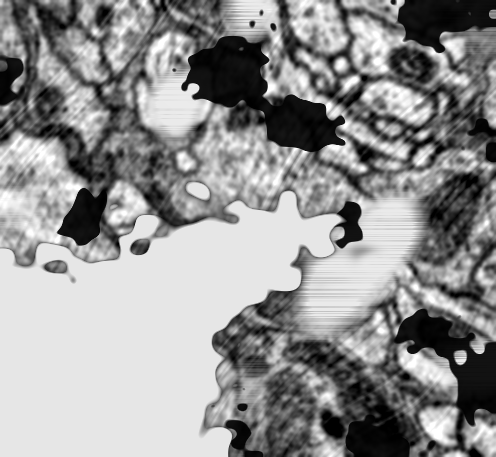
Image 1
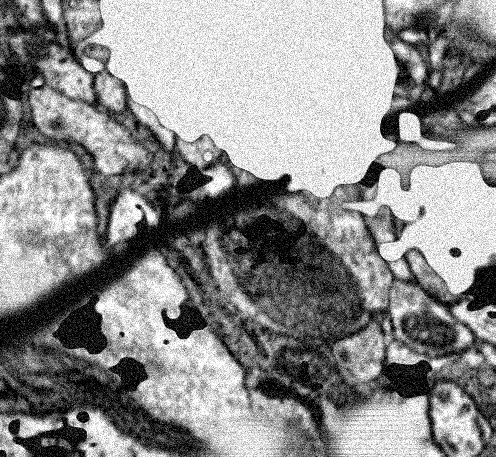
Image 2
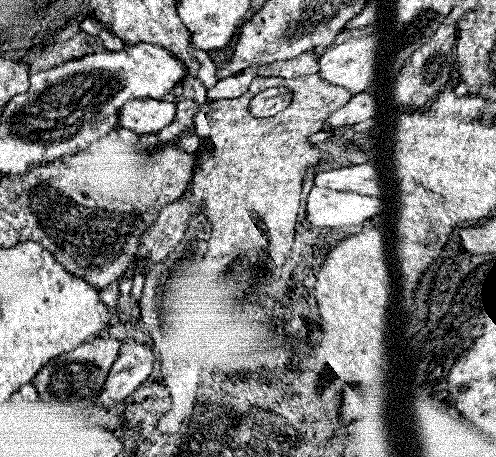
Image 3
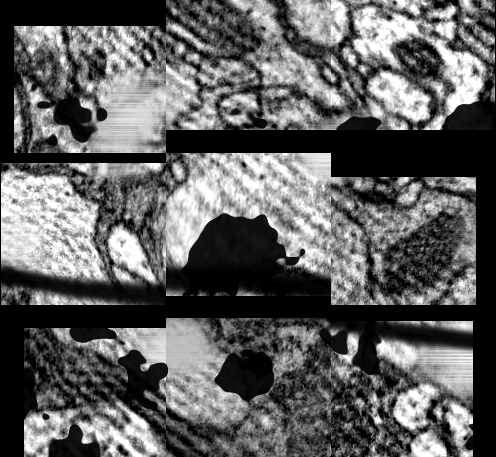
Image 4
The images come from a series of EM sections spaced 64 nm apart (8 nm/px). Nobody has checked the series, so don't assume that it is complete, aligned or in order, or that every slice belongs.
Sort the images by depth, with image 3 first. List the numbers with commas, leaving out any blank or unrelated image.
3, 4, 1, 2

